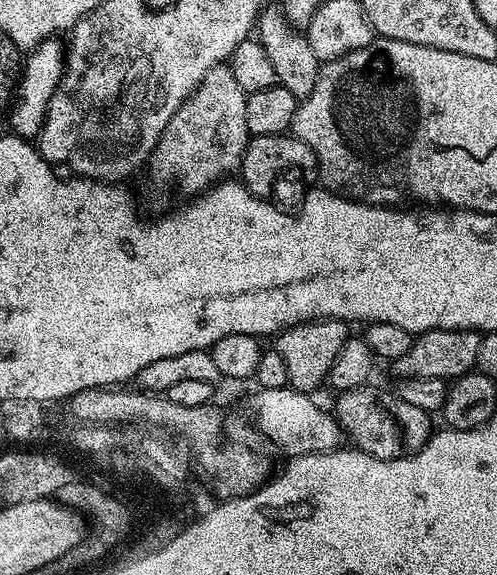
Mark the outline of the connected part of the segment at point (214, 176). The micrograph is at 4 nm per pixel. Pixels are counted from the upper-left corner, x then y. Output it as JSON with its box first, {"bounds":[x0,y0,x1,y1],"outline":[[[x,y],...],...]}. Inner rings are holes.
{"bounds":[148,63,251,198],"outline":[[[229,63],[217,64],[215,68],[208,70],[198,89],[183,102],[180,110],[170,119],[160,142],[154,148],[154,153],[150,155],[148,169],[150,168],[151,190],[159,192],[162,196],[175,192],[178,196],[193,198],[202,195],[206,189],[213,188],[231,174],[237,173],[242,167],[242,155],[245,154],[251,138],[248,118],[244,114],[247,95],[240,82],[236,82],[236,74]]]}

